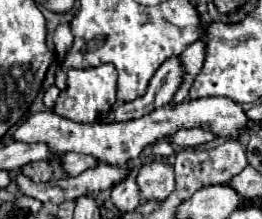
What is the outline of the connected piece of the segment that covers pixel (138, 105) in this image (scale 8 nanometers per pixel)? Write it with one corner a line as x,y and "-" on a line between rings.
174,56
174,58
166,60
158,68
158,72
154,74
154,78
150,80
148,92
142,98
138,98
138,100
124,102
122,106
112,108
104,116
104,122
134,120
134,118
140,118
144,114
150,114
152,110
158,110
158,108
166,106
174,98
180,82
182,82
182,74
184,74
184,68
182,68
180,58

